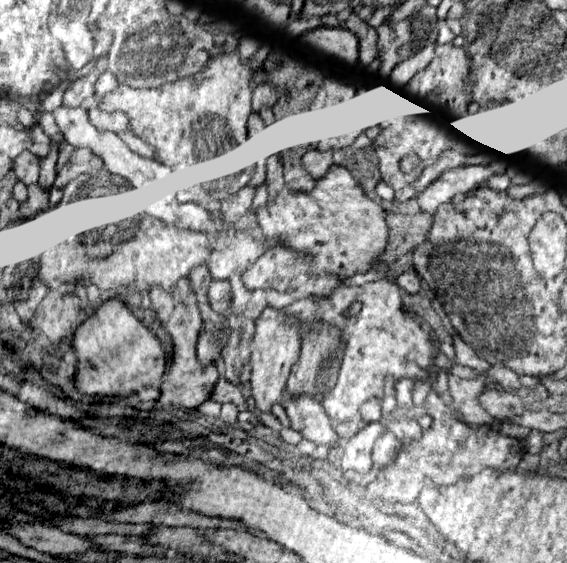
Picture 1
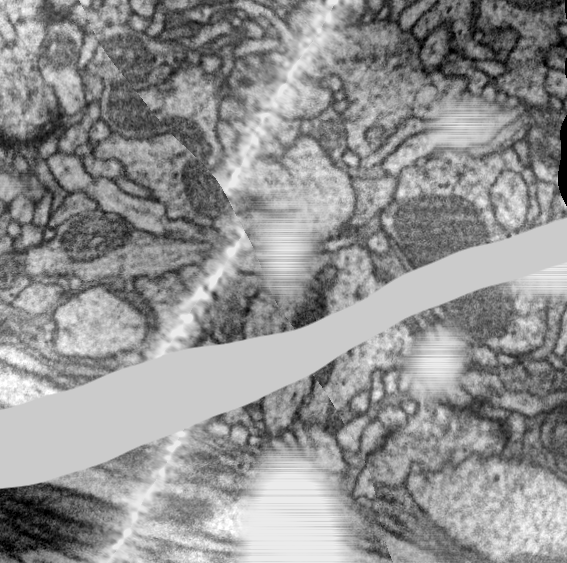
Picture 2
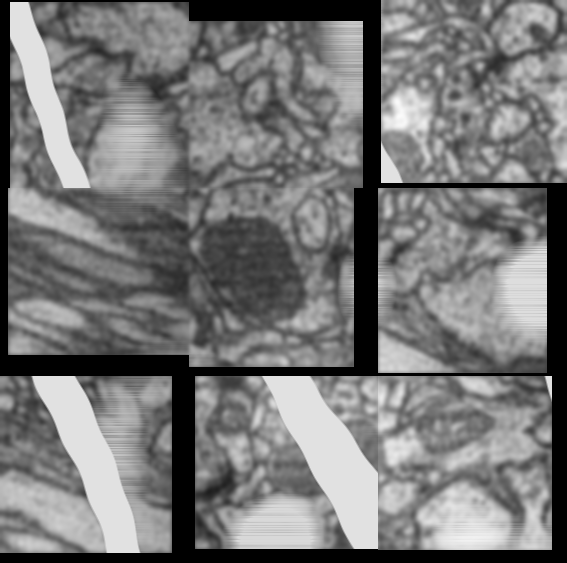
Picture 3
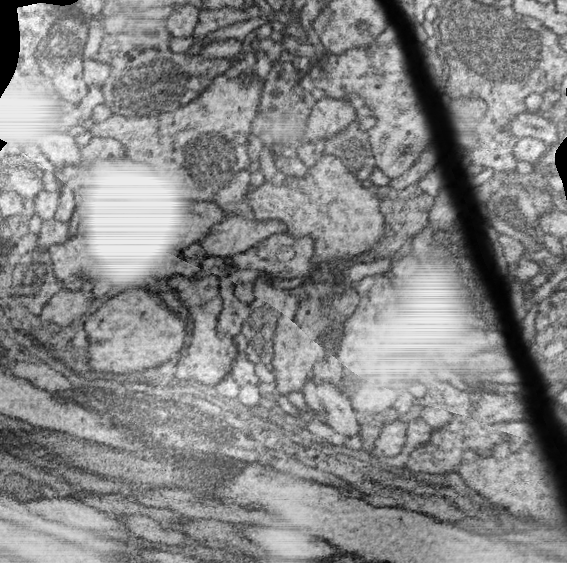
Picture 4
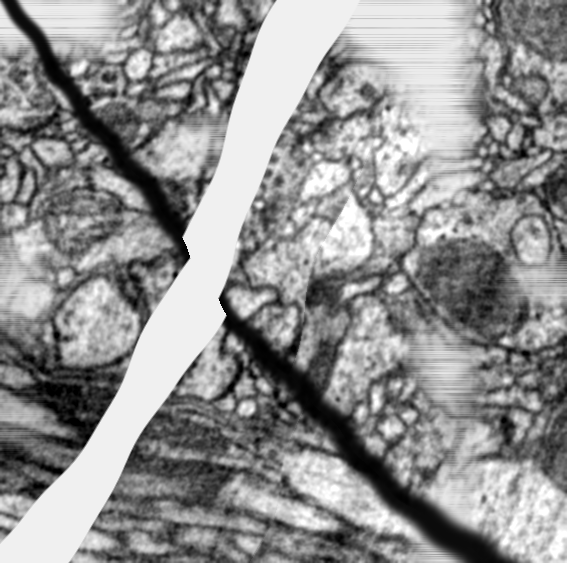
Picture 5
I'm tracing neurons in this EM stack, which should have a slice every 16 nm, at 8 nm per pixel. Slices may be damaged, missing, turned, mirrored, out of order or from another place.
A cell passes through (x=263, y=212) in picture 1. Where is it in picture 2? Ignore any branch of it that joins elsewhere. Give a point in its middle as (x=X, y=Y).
(x=305, y=184)

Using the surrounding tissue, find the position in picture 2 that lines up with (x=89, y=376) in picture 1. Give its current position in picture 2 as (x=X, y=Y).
(x=67, y=341)

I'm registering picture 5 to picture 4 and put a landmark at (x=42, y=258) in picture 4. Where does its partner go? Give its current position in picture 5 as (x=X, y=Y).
(x=3, y=245)

